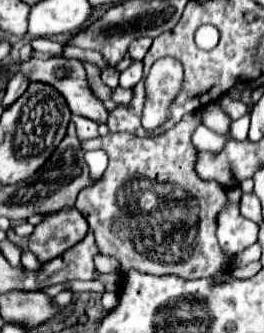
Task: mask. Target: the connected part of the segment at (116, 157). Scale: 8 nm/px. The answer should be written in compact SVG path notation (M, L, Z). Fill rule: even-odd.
M201 111L187 113L175 127L155 137L137 137L131 133L109 133L93 141L83 141L83 149L105 149L109 155L107 173L77 197L77 209L87 219L101 253L113 255L121 263L121 271L137 269L153 275L179 275L183 279L199 279L217 273L223 265L223 253L217 245L215 227L217 213L225 203L225 189L217 181L205 181L195 171L197 149L191 141L193 131L201 125Z

